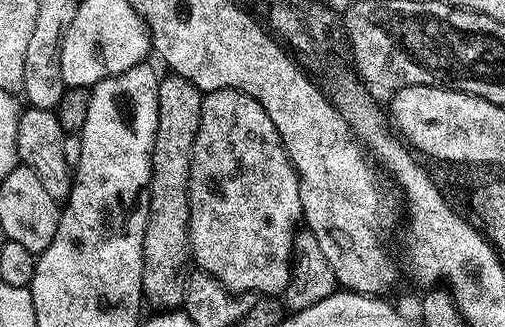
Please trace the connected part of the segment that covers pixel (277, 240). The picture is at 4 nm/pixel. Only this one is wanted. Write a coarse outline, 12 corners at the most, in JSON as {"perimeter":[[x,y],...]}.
{"perimeter":[[201,100],[191,259],[277,297],[301,179],[263,105]]}

